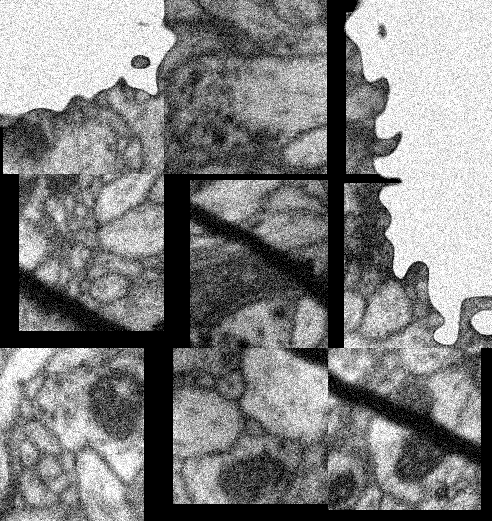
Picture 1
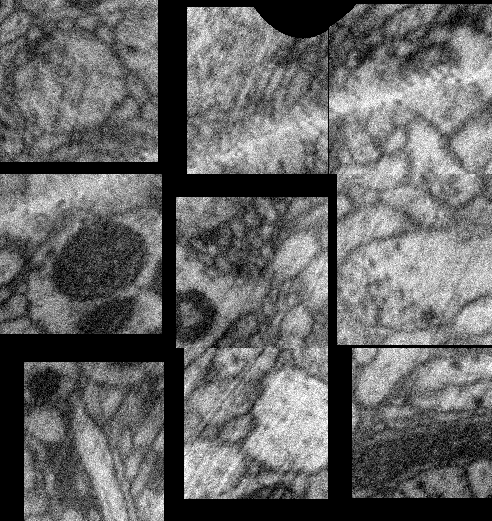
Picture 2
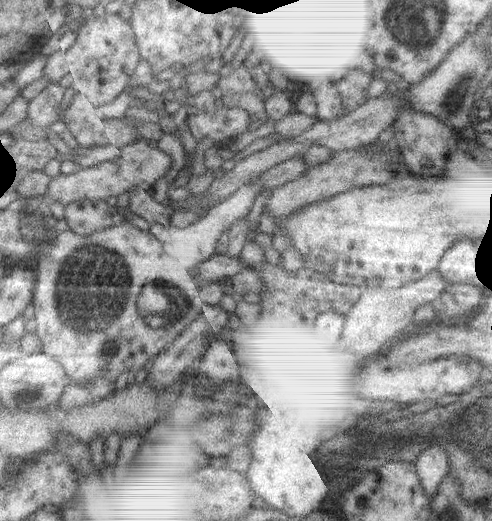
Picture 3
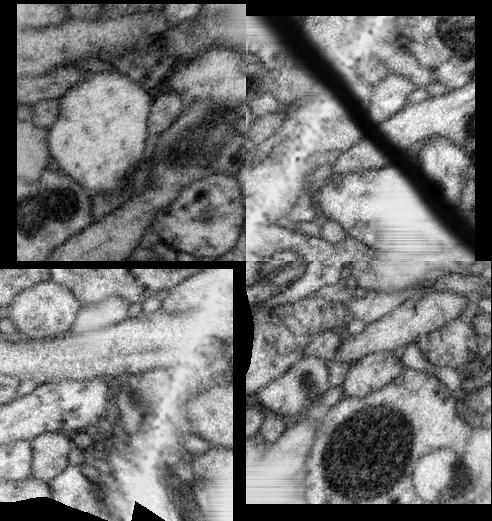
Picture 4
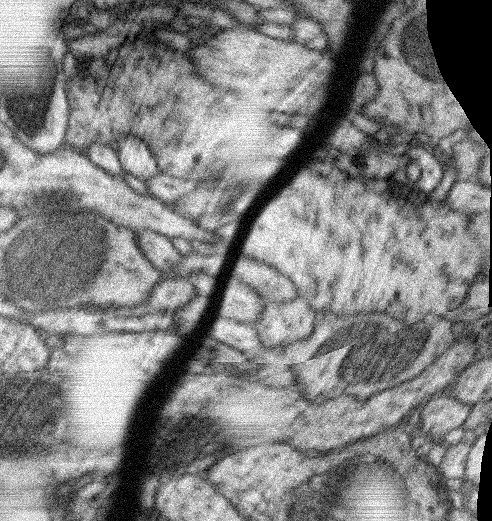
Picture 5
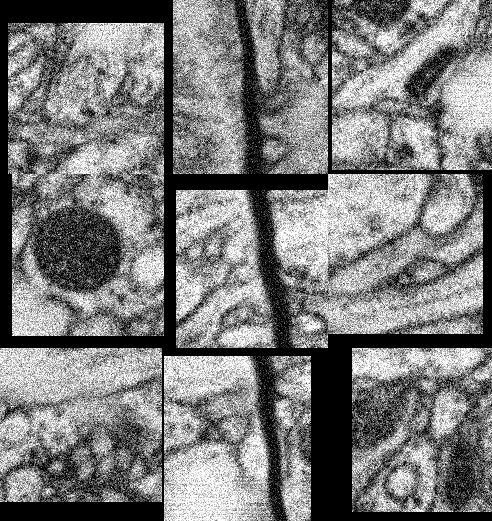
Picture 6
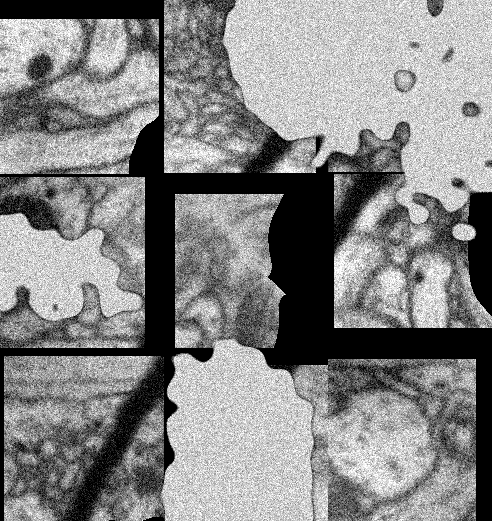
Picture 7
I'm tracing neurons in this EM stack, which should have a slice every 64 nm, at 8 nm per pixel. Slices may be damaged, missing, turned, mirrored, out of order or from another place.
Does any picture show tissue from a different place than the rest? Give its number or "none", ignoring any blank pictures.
5

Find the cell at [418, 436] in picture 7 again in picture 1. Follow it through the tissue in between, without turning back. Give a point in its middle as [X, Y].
[287, 382]

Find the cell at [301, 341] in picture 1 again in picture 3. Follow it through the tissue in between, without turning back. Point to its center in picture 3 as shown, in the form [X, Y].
[433, 464]

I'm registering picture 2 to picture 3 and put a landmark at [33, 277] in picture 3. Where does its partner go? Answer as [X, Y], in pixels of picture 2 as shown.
[34, 248]

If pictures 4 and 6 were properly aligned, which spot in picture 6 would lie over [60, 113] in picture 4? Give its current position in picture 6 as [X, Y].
[238, 427]

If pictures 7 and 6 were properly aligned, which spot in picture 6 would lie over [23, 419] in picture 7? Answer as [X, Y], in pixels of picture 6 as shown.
[54, 423]

